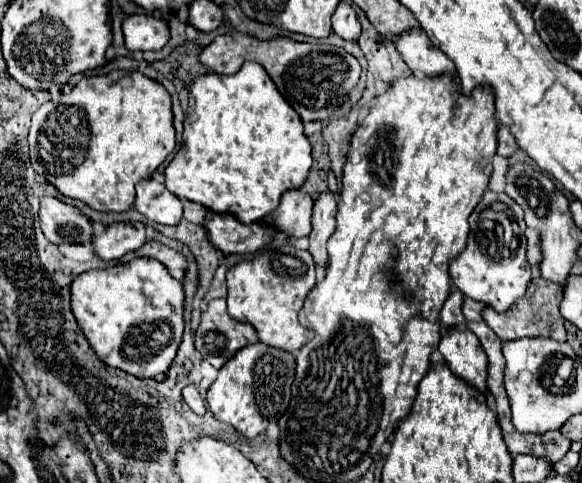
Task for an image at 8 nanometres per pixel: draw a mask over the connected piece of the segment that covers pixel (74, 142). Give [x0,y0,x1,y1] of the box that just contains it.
[29,71,183,225]

